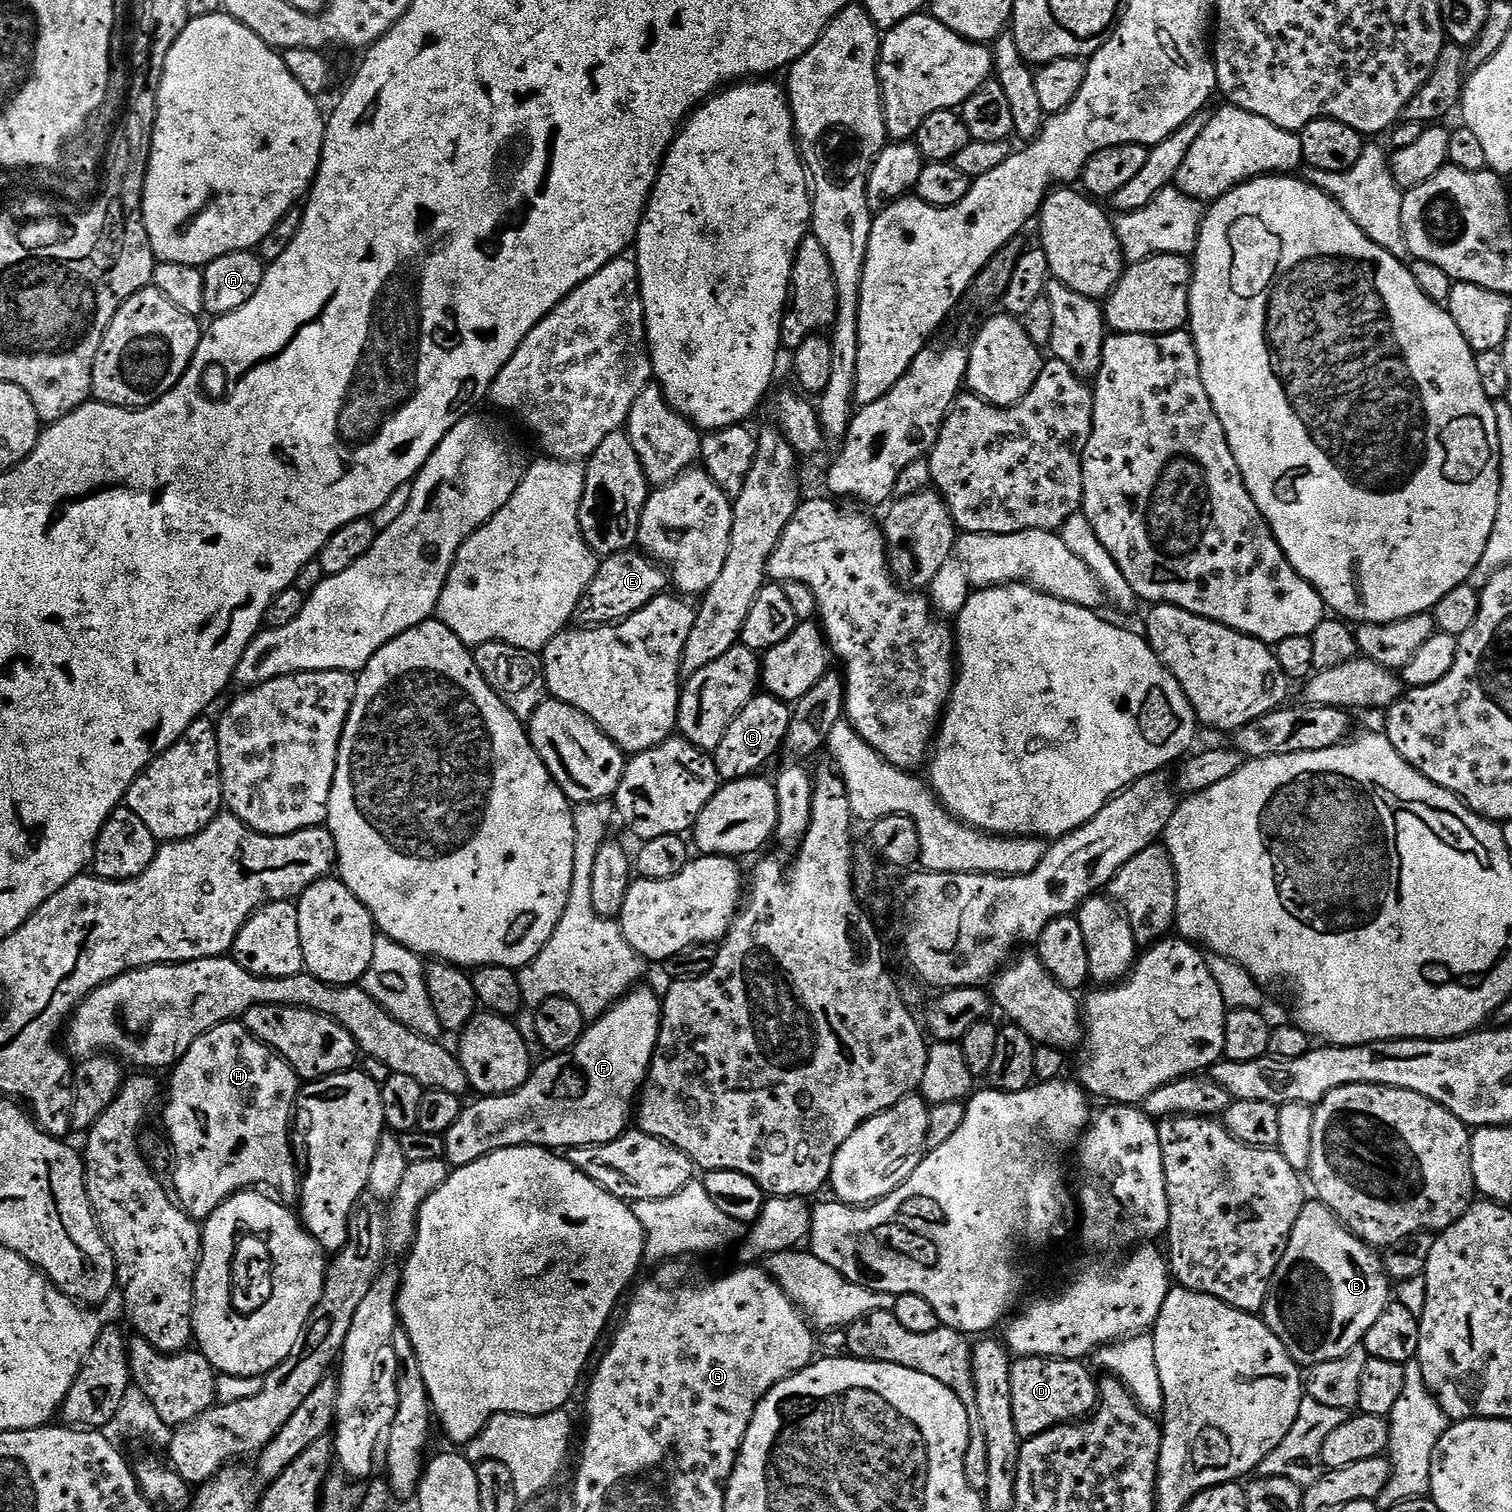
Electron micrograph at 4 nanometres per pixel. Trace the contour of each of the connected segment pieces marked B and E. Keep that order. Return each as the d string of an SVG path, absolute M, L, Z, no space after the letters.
M1305 1203L1288 1235L1288 1245L1280 1253L1280 1261L1276 1263L1274 1274L1268 1280L1268 1293L1262 1309L1265 1326L1282 1342L1297 1365L1311 1366L1318 1362L1330 1362L1361 1347L1370 1326L1378 1322L1389 1303L1390 1281L1384 1275L1381 1257L1348 1231L1323 1204Z
M640 550L619 552L599 561L596 577L588 592L581 598L574 617L577 625L599 628L606 624L621 624L635 612L642 610L651 600L665 595L670 577L651 556Z

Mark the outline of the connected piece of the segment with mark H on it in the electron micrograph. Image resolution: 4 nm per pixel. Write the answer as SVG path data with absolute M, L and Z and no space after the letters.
M243 1023L219 1024L193 1042L170 1075L172 1089L168 1092L164 1120L168 1123L168 1136L176 1151L176 1173L172 1176L171 1187L180 1207L193 1220L204 1222L215 1217L231 1196L264 1186L260 1184L269 1184L284 1192L297 1191L298 1172L296 1176L291 1132L292 1111L298 1108L302 1081L278 1053L257 1040Z

